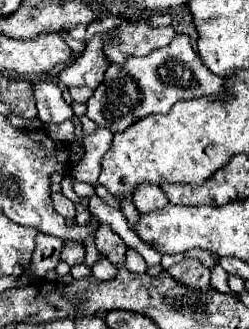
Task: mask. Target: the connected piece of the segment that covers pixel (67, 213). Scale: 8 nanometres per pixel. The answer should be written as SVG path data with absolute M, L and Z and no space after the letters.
M51 194L51 200L53 200L53 206L55 210L63 216L63 218L75 218L75 204L65 198L63 194Z

